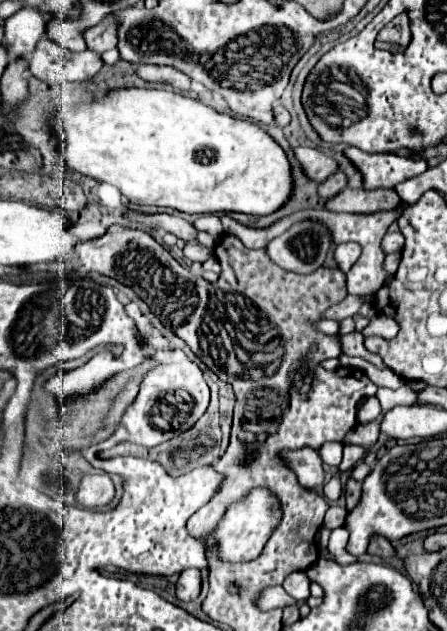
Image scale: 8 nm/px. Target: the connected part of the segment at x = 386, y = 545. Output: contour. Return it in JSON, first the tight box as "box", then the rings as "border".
{"box":[368,537,396,555],"border":[[[372,537],[368,545],[368,553],[370,555],[396,555],[394,547],[390,545],[390,541],[386,541],[386,537]]]}

